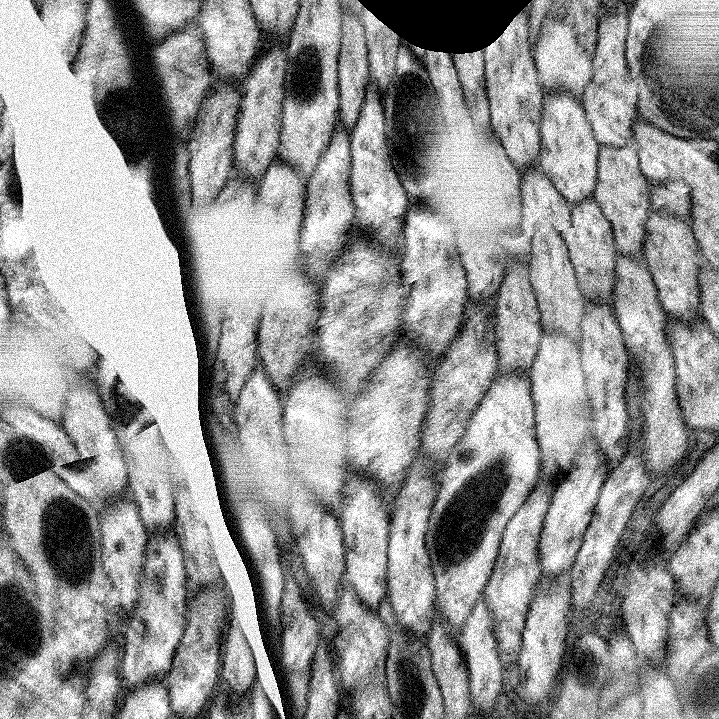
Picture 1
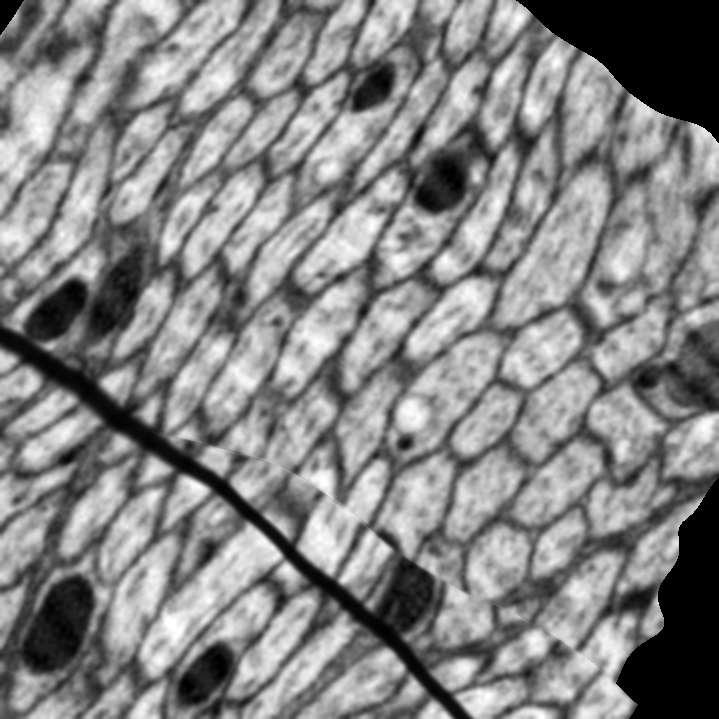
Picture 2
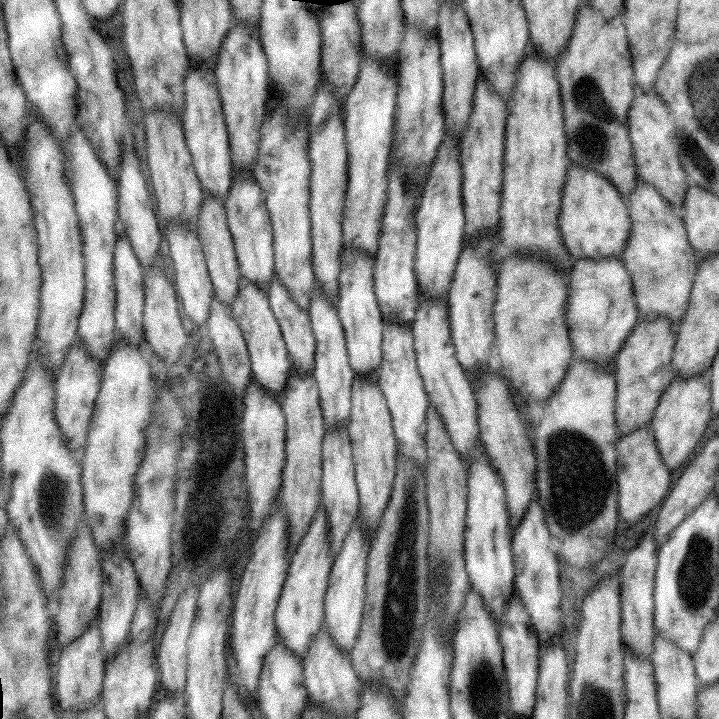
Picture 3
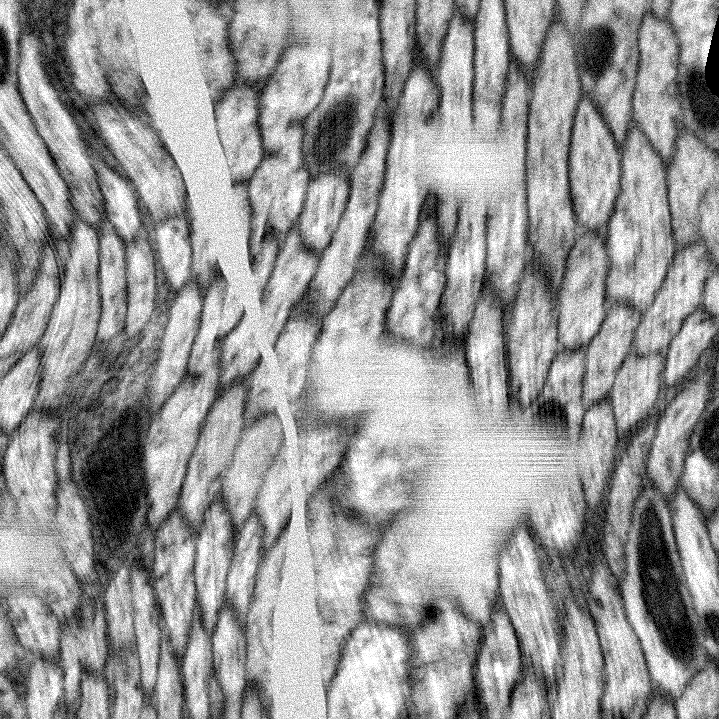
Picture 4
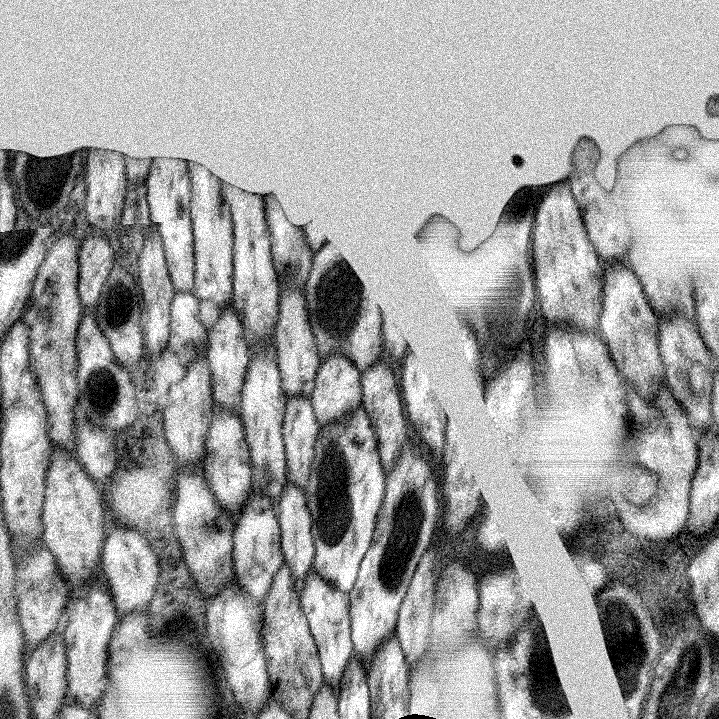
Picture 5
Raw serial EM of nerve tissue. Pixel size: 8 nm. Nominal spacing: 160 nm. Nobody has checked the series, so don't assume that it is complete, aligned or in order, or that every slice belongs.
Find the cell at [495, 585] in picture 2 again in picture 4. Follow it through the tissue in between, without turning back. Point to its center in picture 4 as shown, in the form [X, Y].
[635, 390]

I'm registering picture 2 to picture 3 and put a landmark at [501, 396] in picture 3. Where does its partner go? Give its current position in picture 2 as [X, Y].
[357, 473]

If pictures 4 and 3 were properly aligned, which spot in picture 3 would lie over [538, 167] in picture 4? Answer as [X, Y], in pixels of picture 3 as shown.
[524, 234]

